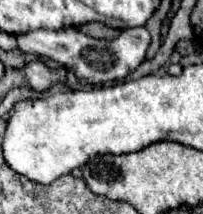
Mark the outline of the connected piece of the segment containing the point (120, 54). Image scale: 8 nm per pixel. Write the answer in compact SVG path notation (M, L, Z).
M144 26L138 28L124 28L116 40L96 40L78 30L32 30L28 34L18 36L18 48L26 54L36 54L40 58L50 58L66 66L76 74L80 82L88 84L102 84L124 78L132 72L142 60L150 44L150 34Z

